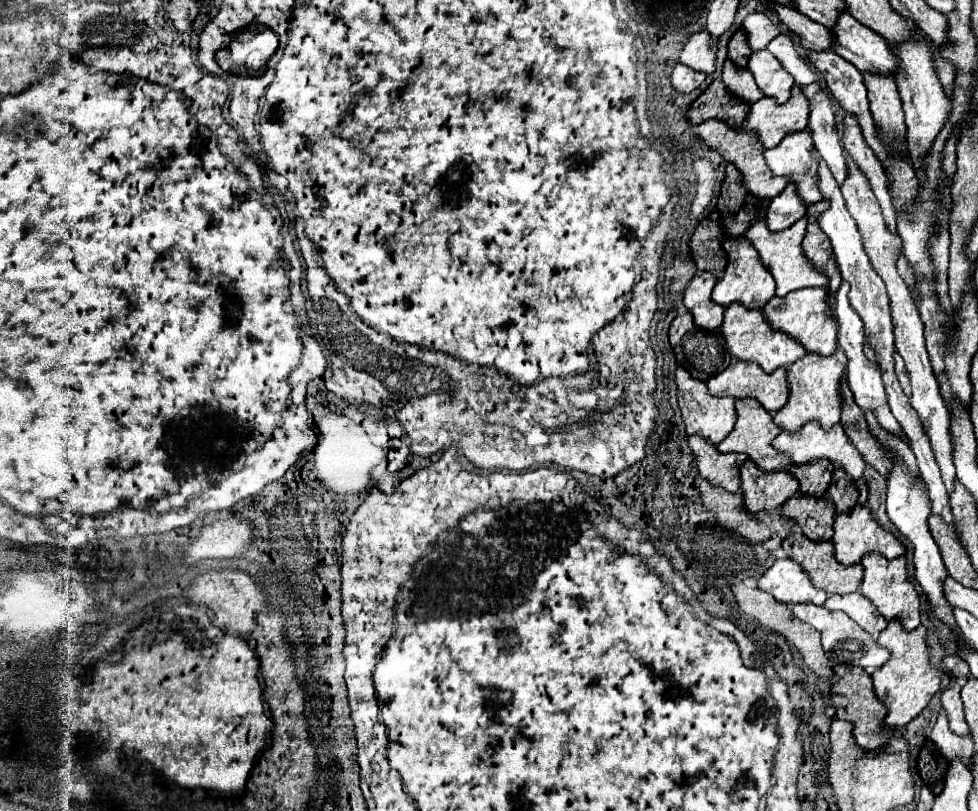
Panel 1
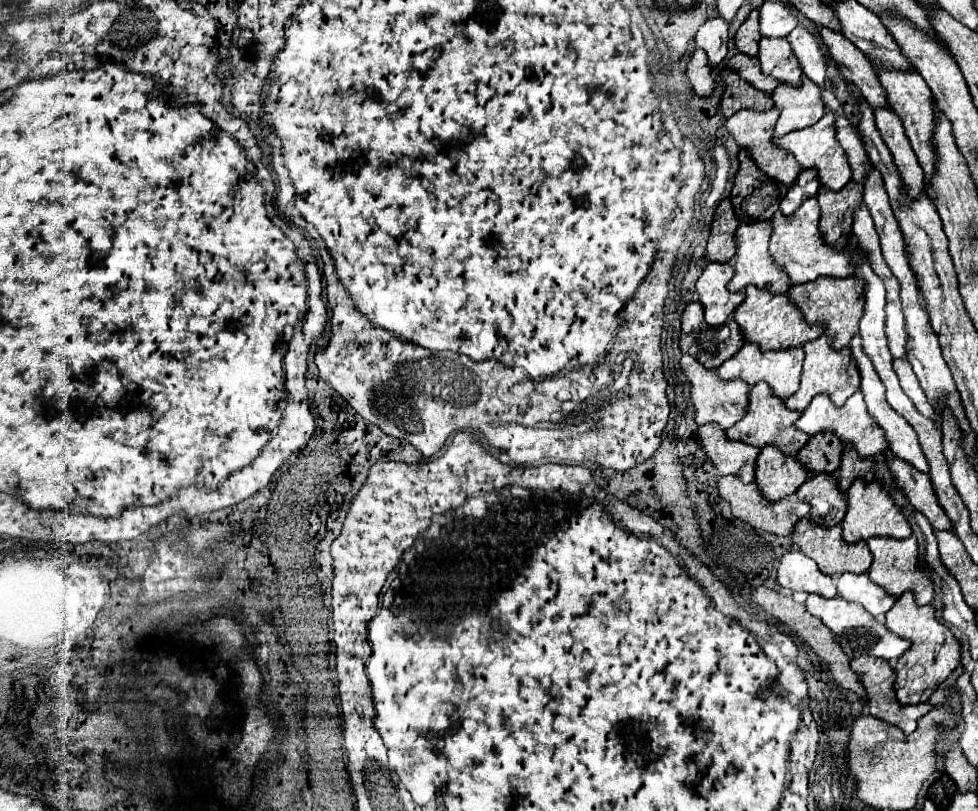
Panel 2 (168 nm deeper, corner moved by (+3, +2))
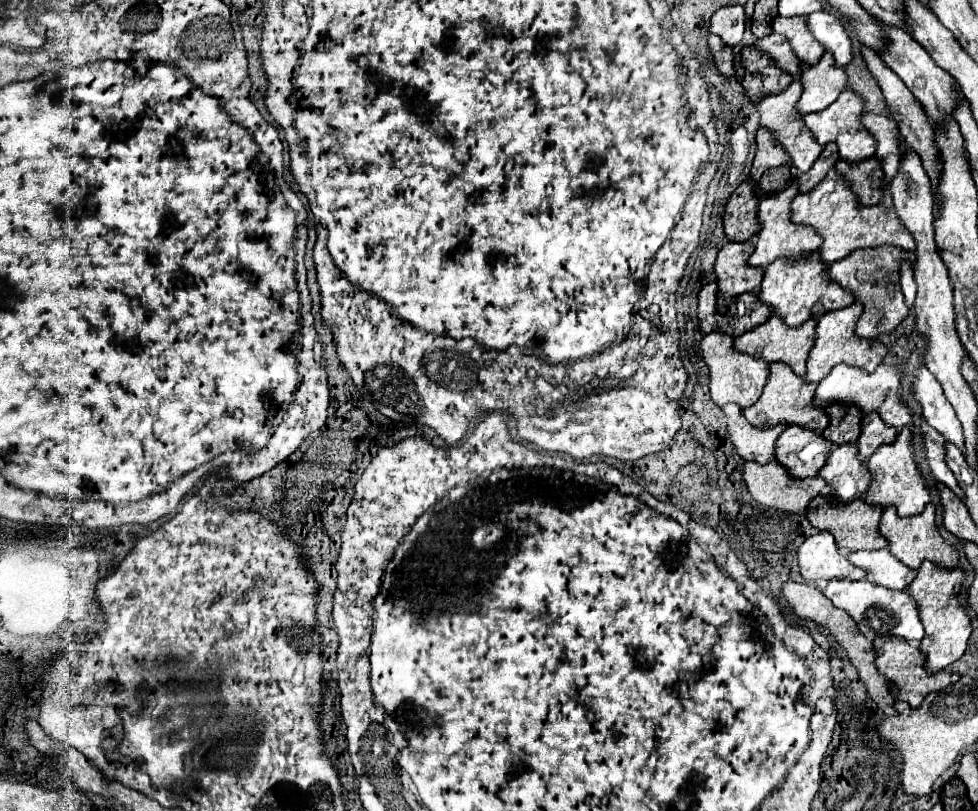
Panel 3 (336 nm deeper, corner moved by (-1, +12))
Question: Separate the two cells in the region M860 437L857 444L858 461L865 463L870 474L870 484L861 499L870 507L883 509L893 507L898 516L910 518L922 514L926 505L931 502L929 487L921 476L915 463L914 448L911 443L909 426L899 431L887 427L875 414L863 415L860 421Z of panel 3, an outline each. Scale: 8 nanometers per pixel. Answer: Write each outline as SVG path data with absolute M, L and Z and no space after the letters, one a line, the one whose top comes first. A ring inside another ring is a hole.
M875 414L863 415L860 429L860 437L855 444L857 444L858 461L862 463L866 463L866 460L874 454L879 446L883 446L884 443L891 444L899 434L899 430L887 427Z
M909 426L899 431L896 440L891 444L884 443L866 460L867 472L870 474L870 484L861 499L870 507L883 509L893 507L898 516L910 518L922 514L926 505L931 502L929 487L925 478L921 476L918 465L915 463L914 448L911 443Z

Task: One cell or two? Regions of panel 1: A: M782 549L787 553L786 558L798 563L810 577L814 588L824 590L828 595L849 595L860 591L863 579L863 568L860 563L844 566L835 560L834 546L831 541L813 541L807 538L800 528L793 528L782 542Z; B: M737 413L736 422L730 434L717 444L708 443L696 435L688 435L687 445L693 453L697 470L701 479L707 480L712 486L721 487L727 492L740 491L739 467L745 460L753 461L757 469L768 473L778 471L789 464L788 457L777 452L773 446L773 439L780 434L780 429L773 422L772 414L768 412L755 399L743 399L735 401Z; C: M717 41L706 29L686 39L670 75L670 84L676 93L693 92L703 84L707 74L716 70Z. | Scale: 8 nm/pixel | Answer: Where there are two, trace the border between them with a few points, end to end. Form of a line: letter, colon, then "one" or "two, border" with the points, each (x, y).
A: one
B: two, border (716, 447), (718, 451), (723, 453), (744, 453), (748, 459)
C: two, border (678, 63), (680, 62), (687, 67), (701, 71), (705, 75)

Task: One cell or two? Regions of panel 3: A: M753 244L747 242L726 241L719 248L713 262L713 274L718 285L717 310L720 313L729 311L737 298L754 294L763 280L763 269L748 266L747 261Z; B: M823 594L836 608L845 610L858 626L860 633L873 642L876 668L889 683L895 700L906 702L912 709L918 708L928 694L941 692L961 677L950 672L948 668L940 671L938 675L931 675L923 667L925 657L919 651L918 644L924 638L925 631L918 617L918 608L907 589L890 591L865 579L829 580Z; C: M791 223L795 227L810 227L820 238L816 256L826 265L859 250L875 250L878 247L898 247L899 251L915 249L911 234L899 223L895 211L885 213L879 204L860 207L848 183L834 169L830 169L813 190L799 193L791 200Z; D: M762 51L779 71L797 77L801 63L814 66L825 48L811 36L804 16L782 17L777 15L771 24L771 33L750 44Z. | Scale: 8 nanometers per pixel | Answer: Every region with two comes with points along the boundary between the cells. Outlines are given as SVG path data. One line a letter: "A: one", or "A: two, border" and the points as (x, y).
A: one
B: two, border (872, 641), (882, 635), (892, 635), (903, 638), (917, 646)
C: one
D: two, border (771, 33), (779, 34), (789, 44), (790, 49), (801, 62)

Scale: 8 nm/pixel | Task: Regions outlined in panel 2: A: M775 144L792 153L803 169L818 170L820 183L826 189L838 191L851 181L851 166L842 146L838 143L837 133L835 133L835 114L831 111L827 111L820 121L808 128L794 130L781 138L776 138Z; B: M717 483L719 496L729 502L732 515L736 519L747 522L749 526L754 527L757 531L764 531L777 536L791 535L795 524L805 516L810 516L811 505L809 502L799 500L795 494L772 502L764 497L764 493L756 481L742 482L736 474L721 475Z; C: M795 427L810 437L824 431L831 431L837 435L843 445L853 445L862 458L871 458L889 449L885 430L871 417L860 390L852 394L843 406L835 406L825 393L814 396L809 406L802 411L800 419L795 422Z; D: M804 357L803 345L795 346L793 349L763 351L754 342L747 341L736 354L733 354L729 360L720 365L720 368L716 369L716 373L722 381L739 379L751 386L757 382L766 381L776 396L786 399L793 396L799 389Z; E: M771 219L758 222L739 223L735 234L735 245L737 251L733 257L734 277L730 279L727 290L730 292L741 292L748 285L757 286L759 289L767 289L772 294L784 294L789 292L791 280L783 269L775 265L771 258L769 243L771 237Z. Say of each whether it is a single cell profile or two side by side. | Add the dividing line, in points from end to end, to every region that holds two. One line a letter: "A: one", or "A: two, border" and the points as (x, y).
A: one
B: one
C: one
D: one
E: one

